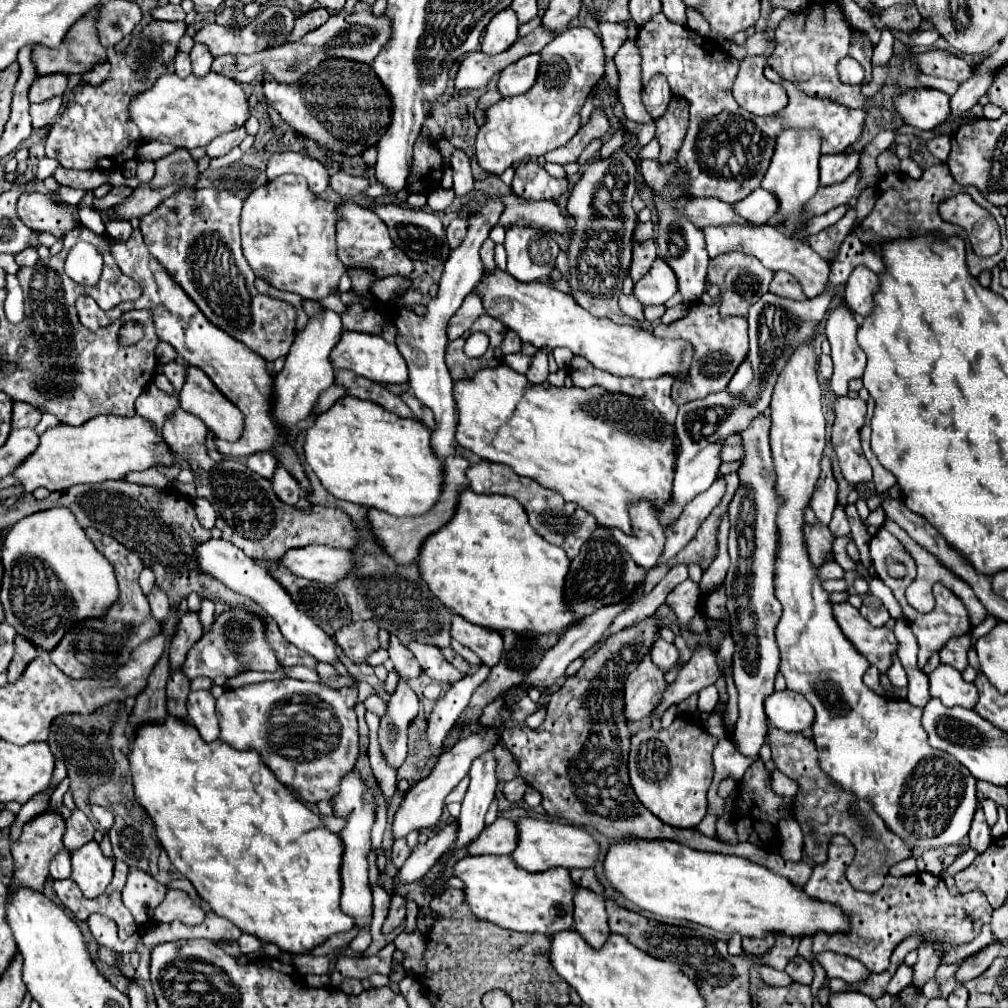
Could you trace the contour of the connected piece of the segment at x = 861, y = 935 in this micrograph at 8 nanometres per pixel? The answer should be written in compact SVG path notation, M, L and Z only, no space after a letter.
M841 834L833 836L831 844L829 844L827 862L817 864L813 868L813 876L809 878L809 882L805 886L805 892L809 894L809 898L817 898L817 900L839 906L843 910L843 914L847 916L847 920L849 920L849 932L845 932L845 934L823 934L823 932L815 934L815 938L813 938L813 950L815 952L833 950L833 952L839 952L839 954L847 954L847 956L863 962L867 966L867 970L879 974L879 972L885 972L889 968L889 958L891 958L897 944L901 940L905 940L911 932L917 932L917 930L921 930L923 934L941 934L947 948L949 948L949 962L961 962L963 958L967 958L971 954L977 954L981 948L985 948L991 942L991 914L993 914L993 908L987 902L987 896L983 892L973 890L973 892L967 892L967 894L951 896L945 882L939 876L933 876L929 872L915 872L915 874L901 876L901 878L887 876L881 890L877 890L873 894L861 892L861 890L855 890L847 882L847 876L845 876L846 868L852 862L854 855L855 849L845 836L841 836Z

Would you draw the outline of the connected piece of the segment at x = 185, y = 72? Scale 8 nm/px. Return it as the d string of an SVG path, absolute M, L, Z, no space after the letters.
M177 52L177 56L175 56L175 74L179 74L181 78L191 76L191 60L189 60L189 54Z

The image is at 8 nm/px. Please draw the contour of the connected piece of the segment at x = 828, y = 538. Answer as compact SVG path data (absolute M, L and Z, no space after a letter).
M821 522L805 524L803 536L805 536L809 560L815 568L825 564L827 560L833 560L833 540L835 540L835 536L831 534L831 530L827 526L823 526Z

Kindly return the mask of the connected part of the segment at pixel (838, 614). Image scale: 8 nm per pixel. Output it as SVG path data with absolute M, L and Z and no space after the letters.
M849 602L833 604L833 616L857 652L863 654L873 666L877 666L879 672L887 672L891 666L891 654L897 650L893 632L889 628L871 626Z

